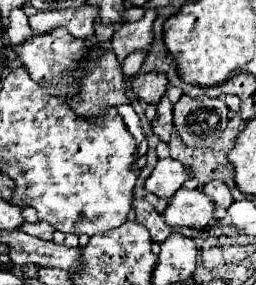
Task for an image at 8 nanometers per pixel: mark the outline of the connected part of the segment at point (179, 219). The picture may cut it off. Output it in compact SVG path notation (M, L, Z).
M179 189L167 209L163 211L165 223L167 225L185 225L185 227L193 227L193 225L201 225L201 227L209 227L215 225L215 215L213 215L213 201L199 189Z

